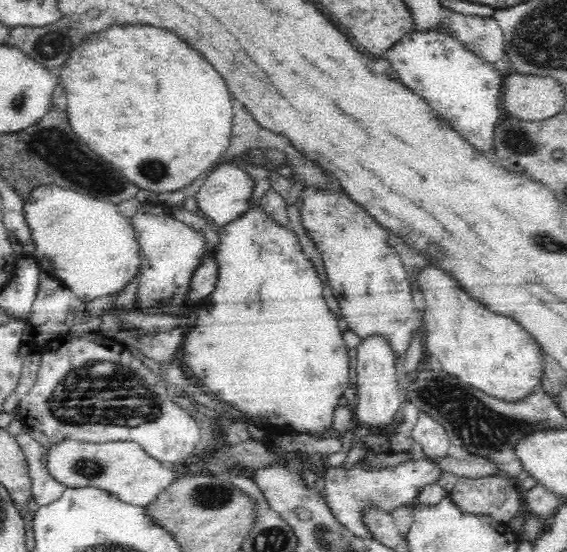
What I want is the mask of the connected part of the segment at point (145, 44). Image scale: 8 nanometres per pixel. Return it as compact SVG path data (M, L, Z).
M110 25L98 33L90 33L84 37L80 45L74 45L66 57L66 63L60 71L60 83L64 85L64 97L66 97L66 117L70 129L88 143L88 147L104 157L108 163L112 163L128 181L132 181L136 187L152 191L152 193L166 193L181 190L191 183L202 173L208 173L215 166L213 161L228 147L232 121L232 99L230 93L222 81L222 77L212 69L212 65L194 49L190 49L180 37L166 29L158 29L152 25Z

